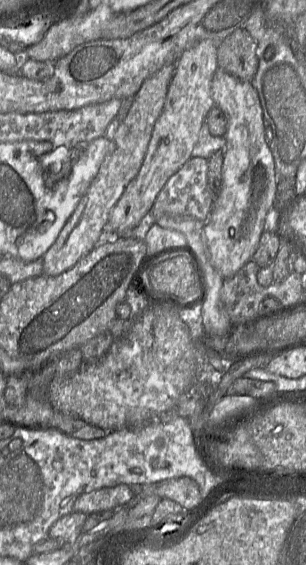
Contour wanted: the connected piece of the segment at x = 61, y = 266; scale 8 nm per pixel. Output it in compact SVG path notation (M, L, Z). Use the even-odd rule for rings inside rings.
M175 63L164 65L147 78L133 96L133 102L126 117L119 122L114 133L114 152L102 163L97 175L65 223L56 241L42 257L44 275L58 276L64 273L97 246L97 241L108 222L111 210L141 168L155 122L163 109L174 70Z

